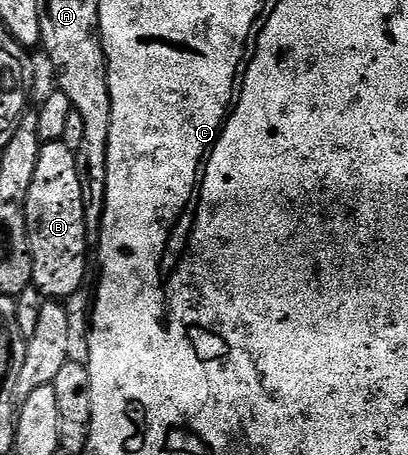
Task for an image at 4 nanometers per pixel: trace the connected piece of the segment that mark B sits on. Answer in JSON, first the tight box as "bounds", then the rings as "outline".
{"bounds":[26,140,86,300],"outline":[[[59,140],[45,143],[40,152],[40,160],[36,160],[36,176],[32,176],[32,188],[28,188],[26,201],[26,223],[30,237],[30,255],[34,269],[33,285],[46,300],[67,300],[82,286],[86,278],[86,209],[80,188],[80,172],[78,156],[67,148],[66,143]]]}

